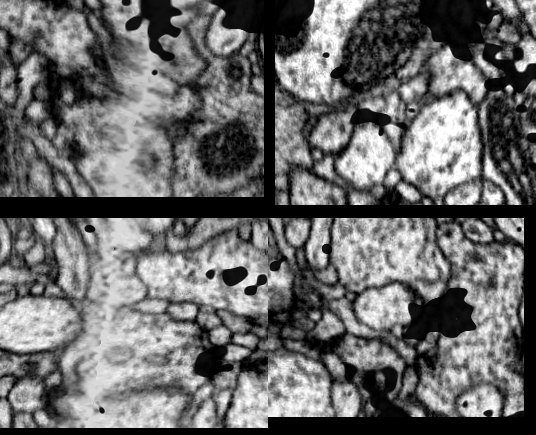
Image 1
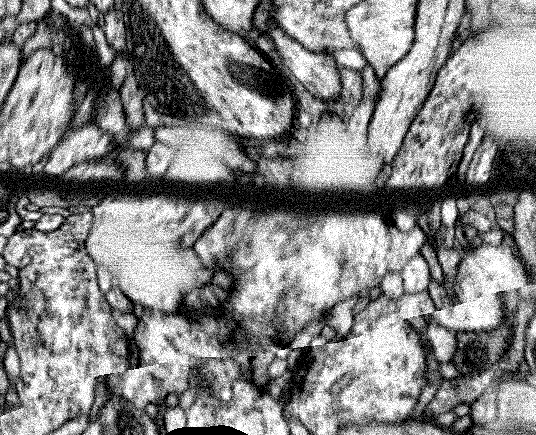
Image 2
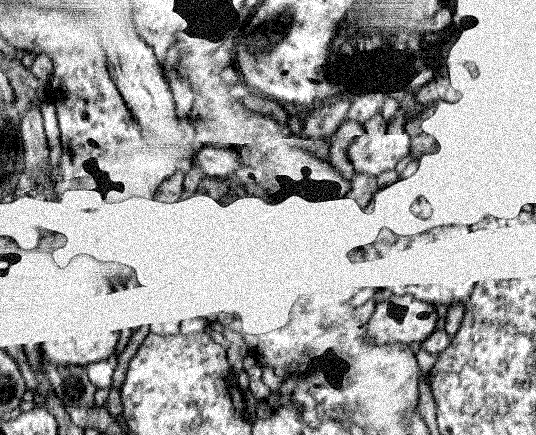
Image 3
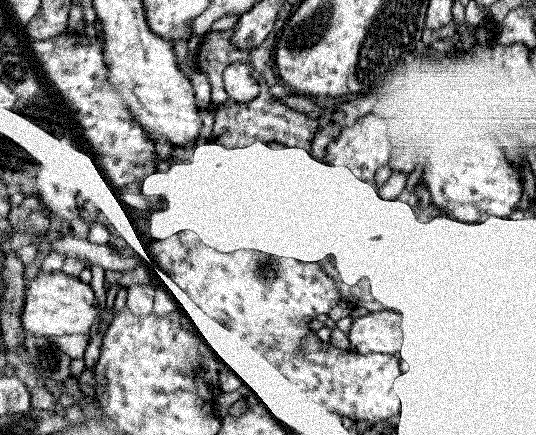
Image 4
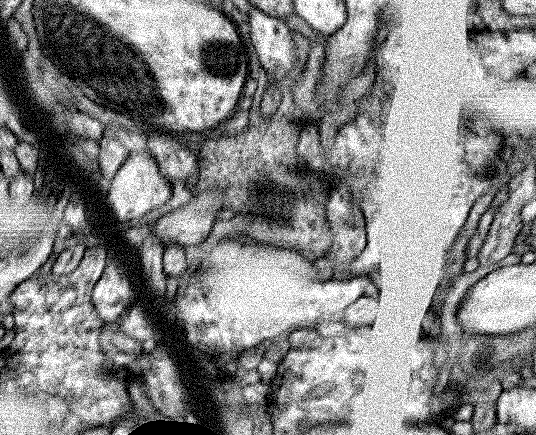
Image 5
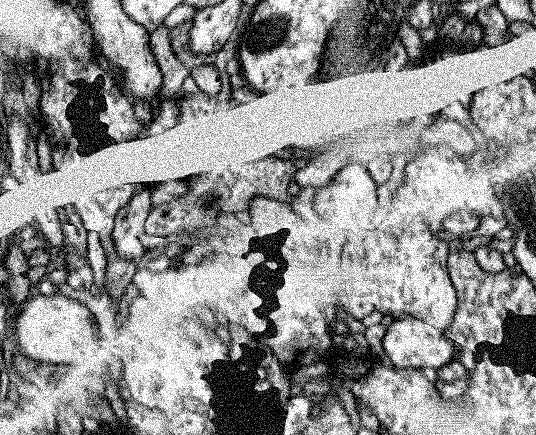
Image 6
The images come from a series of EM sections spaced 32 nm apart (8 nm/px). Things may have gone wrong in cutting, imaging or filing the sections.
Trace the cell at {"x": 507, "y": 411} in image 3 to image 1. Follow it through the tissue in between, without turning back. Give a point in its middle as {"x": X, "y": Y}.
{"x": 480, "y": 338}

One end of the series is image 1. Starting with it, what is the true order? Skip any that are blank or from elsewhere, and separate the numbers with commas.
1, 5, 6, 2, 3, 4

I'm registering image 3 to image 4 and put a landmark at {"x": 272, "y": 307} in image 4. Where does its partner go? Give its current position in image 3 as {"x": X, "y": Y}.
{"x": 310, "y": 318}

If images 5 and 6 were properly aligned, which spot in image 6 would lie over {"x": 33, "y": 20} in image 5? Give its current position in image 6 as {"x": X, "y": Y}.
{"x": 404, "y": 0}

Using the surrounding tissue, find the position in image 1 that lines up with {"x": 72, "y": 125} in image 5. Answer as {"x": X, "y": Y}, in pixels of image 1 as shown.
{"x": 426, "y": 88}

